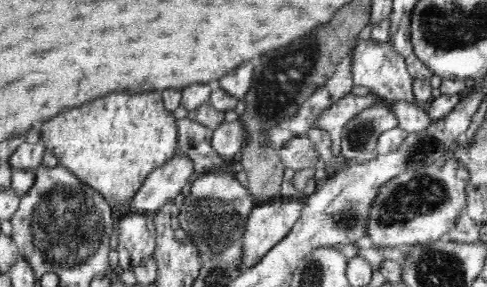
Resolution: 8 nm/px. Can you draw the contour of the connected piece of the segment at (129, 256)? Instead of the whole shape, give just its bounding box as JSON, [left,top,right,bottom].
[118,213,156,271]

